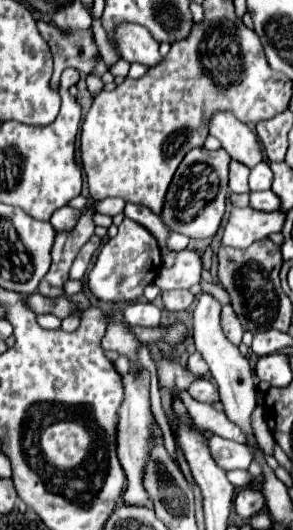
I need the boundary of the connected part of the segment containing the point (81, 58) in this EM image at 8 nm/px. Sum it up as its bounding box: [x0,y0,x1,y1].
[38,21,98,89]

